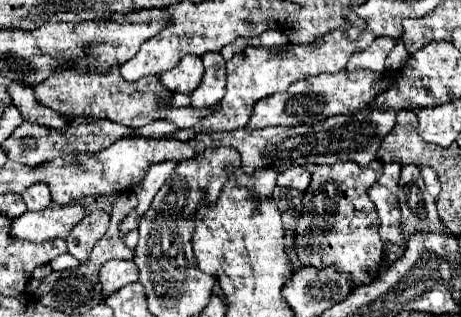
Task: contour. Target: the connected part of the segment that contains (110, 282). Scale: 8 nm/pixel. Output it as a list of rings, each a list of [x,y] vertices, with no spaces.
[[[109,260],[101,272],[99,272],[99,284],[101,284],[101,296],[115,294],[127,284],[133,284],[139,280],[139,270],[135,262],[131,260]]]

